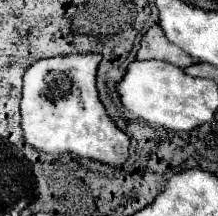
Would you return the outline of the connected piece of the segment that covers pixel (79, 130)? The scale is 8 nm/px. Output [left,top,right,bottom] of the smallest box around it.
[20,53,130,165]

